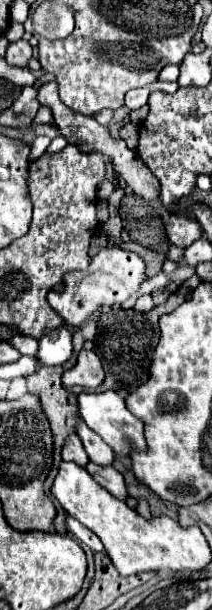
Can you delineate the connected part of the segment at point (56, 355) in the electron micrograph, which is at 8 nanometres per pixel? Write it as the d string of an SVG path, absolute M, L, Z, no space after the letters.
M63 325L59 327L59 331L41 337L35 359L39 365L63 365L71 357L71 351L73 351L71 333Z

